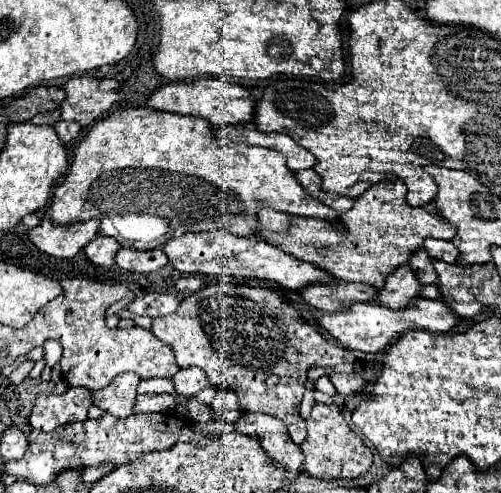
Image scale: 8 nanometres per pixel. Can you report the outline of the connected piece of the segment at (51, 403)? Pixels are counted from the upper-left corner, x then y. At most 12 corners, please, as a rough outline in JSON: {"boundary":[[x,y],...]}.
{"boundary":[[88,388],[40,394],[28,422],[52,432],[86,420],[92,404]]}

